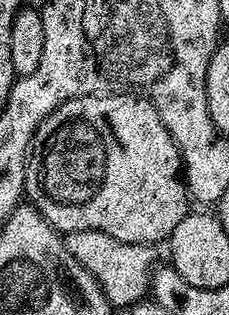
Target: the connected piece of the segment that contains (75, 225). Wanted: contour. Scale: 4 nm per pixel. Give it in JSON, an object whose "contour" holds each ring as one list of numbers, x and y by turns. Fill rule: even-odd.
{"contour":[[105,93,103,95,87,95,66,101,42,121,42,125,37,129,36,136,32,142,32,150,28,152,28,168,24,178,24,194,27,202,33,207,40,208,40,215,52,227,61,233,70,231,81,231,82,229,94,229,102,233,110,233,110,237,118,237,118,241,127,243,147,243,157,245,167,240,174,233,178,221,189,214,190,196,188,188,182,178,182,164,180,161,180,150,176,147,176,142,170,137,162,117,156,111,156,106,139,95,129,95,127,93]]}

